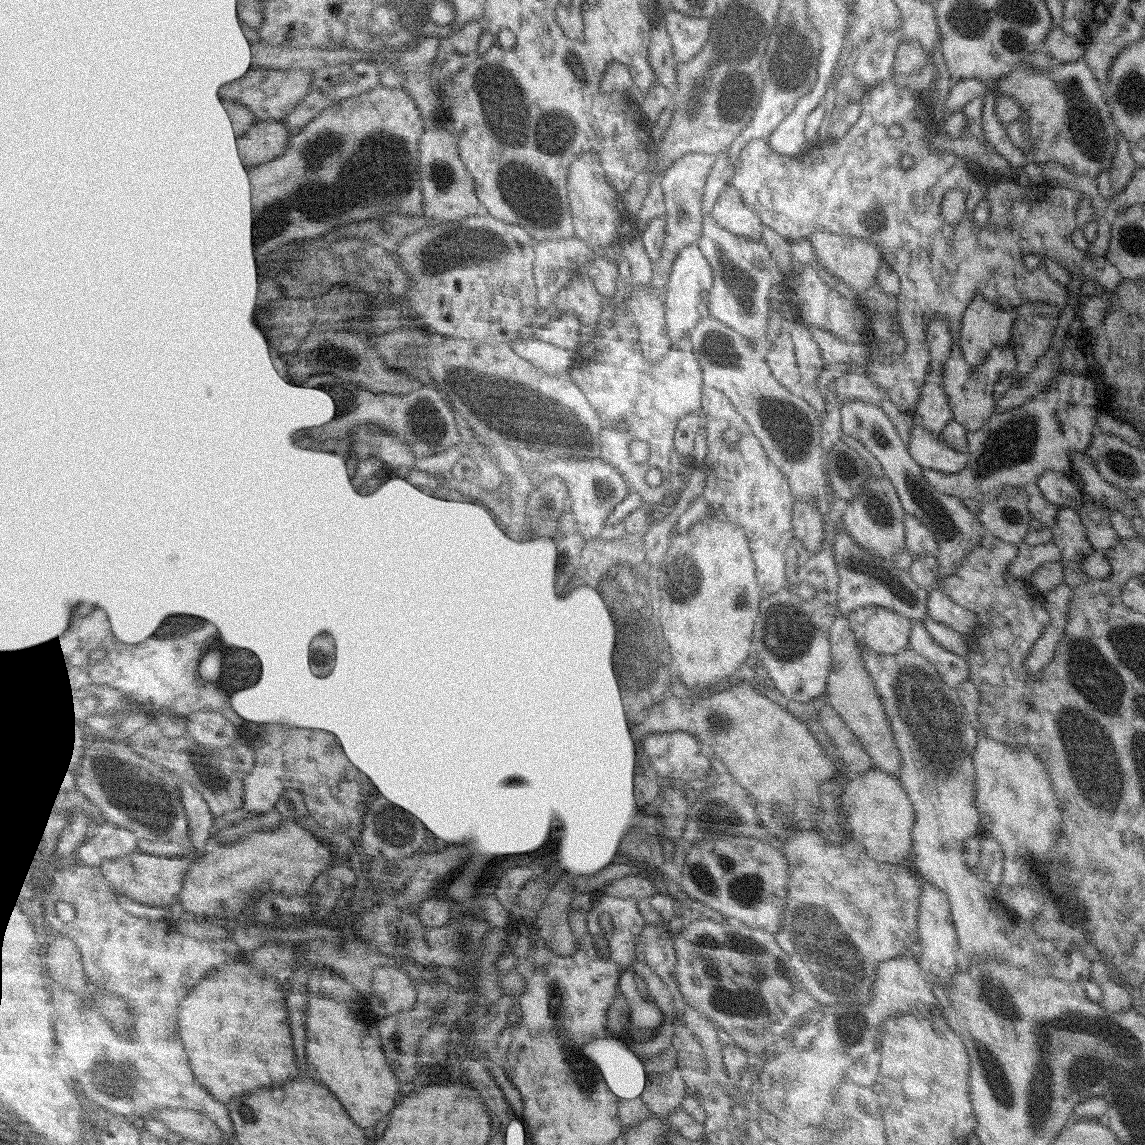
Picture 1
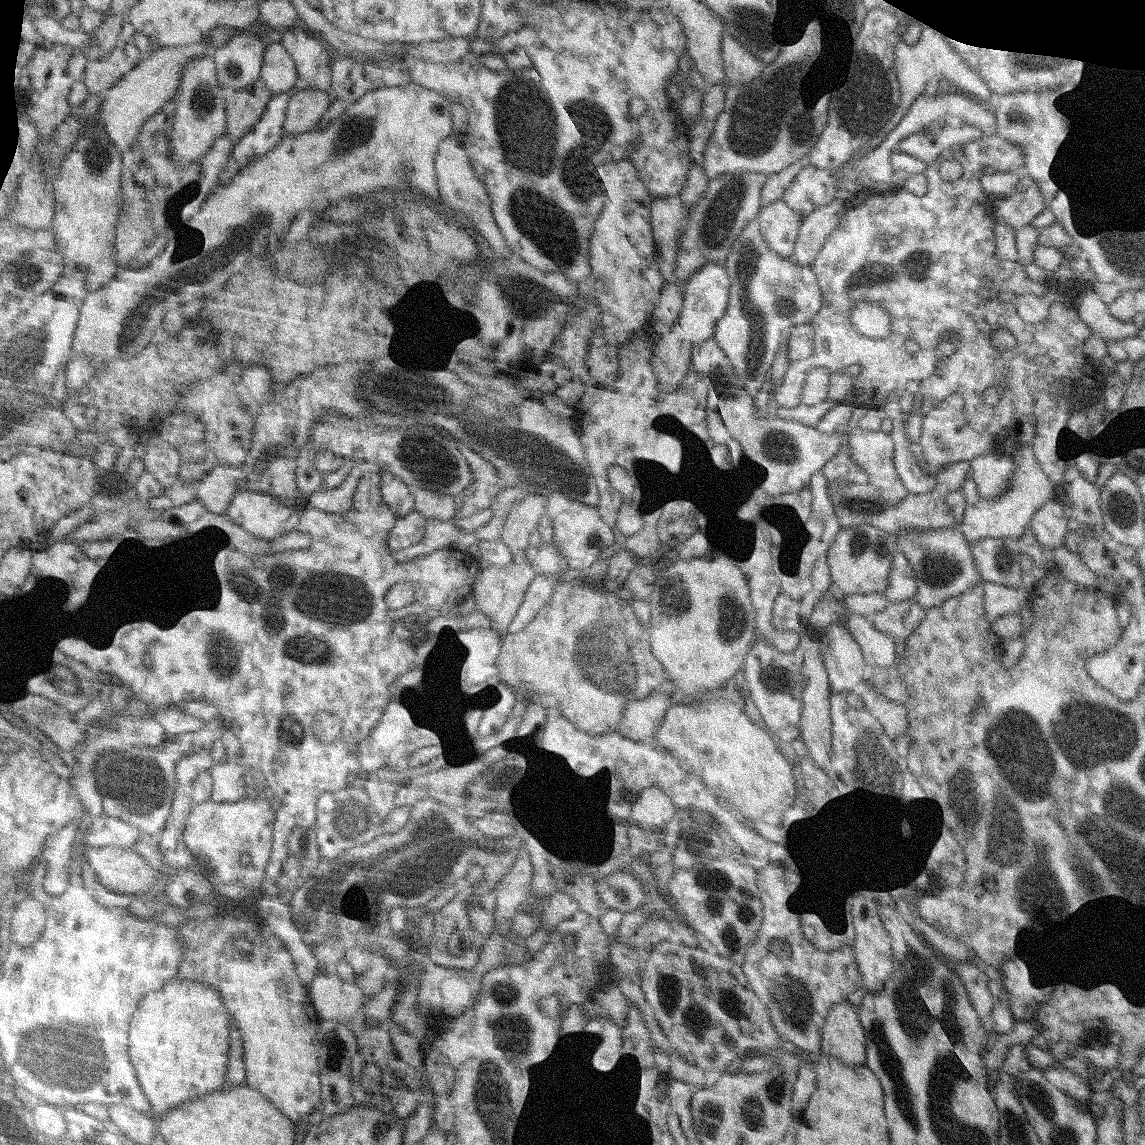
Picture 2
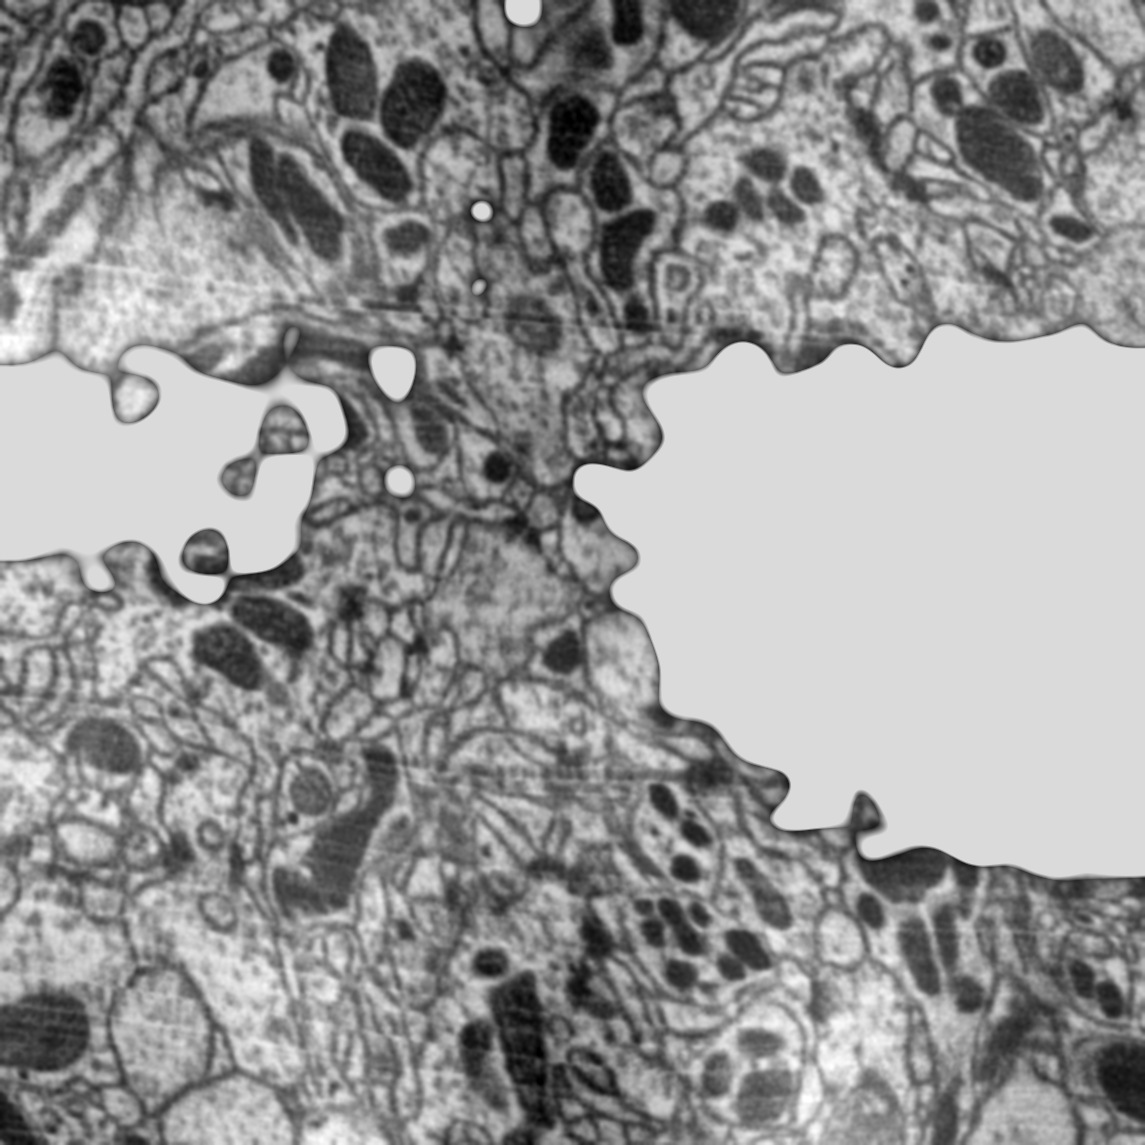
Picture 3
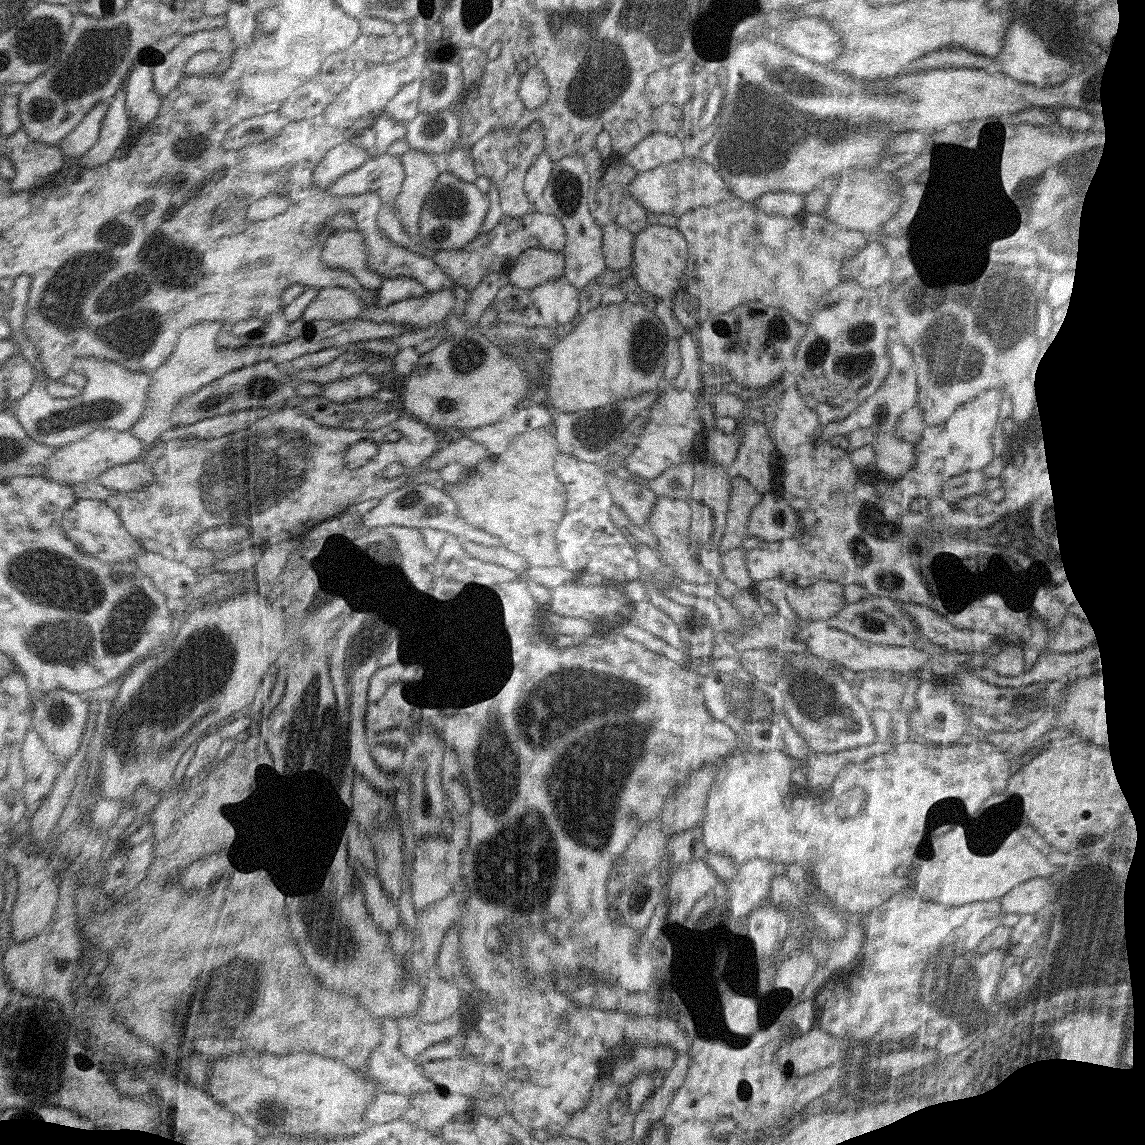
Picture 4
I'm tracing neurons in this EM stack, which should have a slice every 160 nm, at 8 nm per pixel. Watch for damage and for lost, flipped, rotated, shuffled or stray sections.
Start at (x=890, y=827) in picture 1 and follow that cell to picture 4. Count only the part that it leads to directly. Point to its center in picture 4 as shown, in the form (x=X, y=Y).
(x=657, y=260)

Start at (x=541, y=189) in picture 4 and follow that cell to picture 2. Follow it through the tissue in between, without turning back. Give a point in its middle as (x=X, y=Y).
(x=894, y=539)

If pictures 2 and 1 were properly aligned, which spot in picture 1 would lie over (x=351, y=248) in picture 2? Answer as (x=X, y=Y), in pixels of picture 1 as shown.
(x=336, y=251)

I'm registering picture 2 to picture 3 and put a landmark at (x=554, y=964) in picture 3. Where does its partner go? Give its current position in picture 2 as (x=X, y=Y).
(x=573, y=993)

